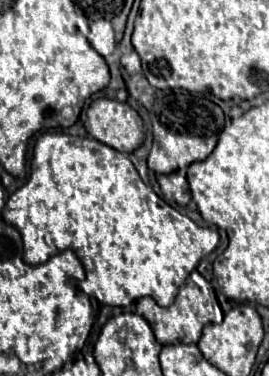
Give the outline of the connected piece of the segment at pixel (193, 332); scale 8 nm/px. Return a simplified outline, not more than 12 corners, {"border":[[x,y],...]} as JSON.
{"border":[[194,270],[167,308],[135,310],[161,344],[197,344],[220,324],[227,297]]}

